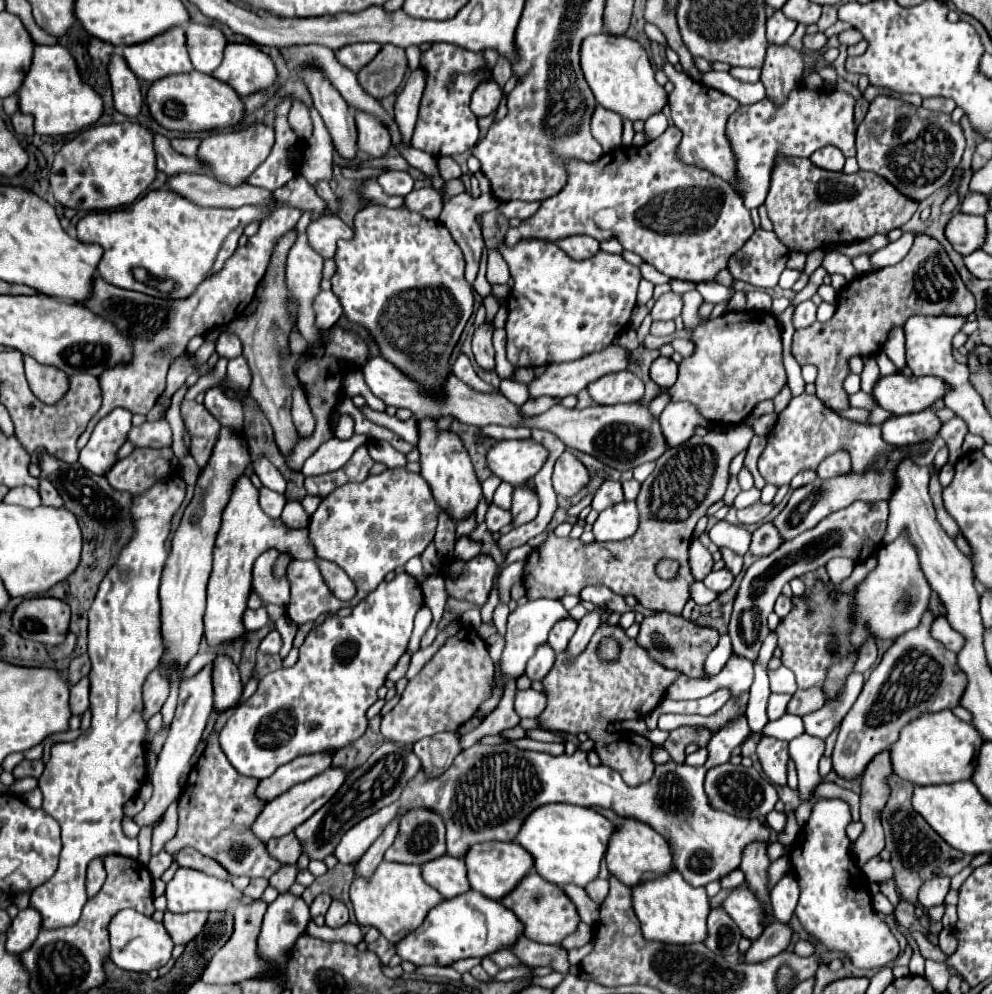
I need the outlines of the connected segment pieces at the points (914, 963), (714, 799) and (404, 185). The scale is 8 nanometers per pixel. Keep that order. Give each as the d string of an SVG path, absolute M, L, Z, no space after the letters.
M915 948L913 958L911 958L911 962L909 962L909 970L911 970L913 976L923 976L923 974L925 974L925 958L919 954L917 948Z
M731 762L721 764L721 766L713 766L707 772L705 794L709 798L709 804L715 810L723 810L723 812L739 816L739 818L759 818L763 814L769 814L777 802L777 790L759 770L755 770L753 766L751 768L745 768L741 764L735 766Z
M387 170L377 180L383 186L383 192L389 196L407 196L413 190L413 178L409 172Z

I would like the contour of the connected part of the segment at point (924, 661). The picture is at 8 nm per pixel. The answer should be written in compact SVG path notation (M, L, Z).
M927 608L919 626L895 638L879 666L873 668L857 702L839 726L839 738L831 756L837 774L849 780L861 776L873 754L879 754L897 742L905 724L917 720L921 714L951 710L961 704L967 690L967 676L957 664L957 654L931 636L933 620L935 614Z

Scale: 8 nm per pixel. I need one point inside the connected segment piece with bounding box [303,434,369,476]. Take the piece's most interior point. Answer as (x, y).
(332, 454)

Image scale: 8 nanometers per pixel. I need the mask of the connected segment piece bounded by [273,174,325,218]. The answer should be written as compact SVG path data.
M297 174L293 180L289 180L285 186L273 192L273 197L277 201L291 202L297 206L301 212L313 210L313 218L319 218L325 214L325 202L315 194L313 186L309 186L307 178Z

